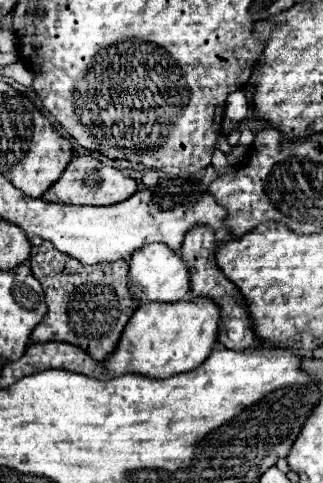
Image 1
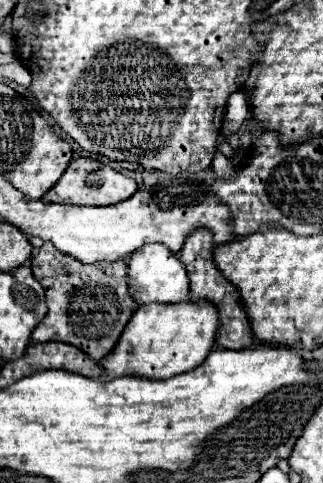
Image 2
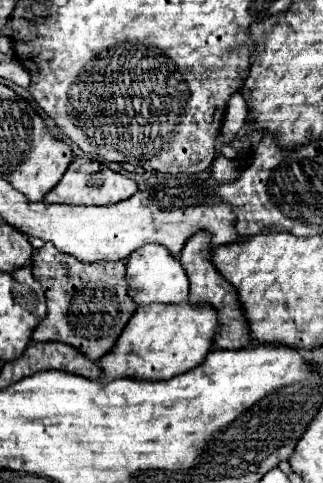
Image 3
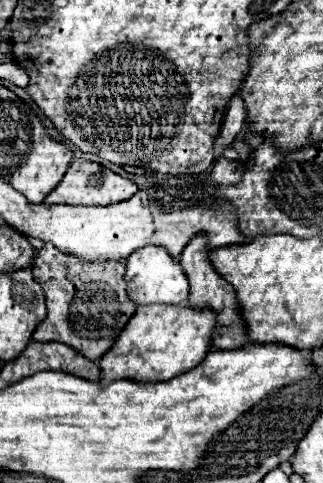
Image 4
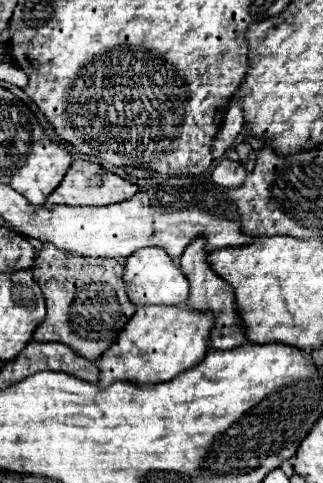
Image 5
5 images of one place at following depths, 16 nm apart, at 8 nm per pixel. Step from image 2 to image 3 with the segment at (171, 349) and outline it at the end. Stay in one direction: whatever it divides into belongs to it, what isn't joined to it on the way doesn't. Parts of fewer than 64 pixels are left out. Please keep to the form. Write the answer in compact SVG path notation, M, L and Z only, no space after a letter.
M148 304L148 306L138 306L130 322L126 324L124 332L120 334L120 340L112 346L108 354L104 354L98 364L104 372L106 382L116 380L116 378L140 378L140 380L170 380L176 374L184 374L186 370L196 368L206 352L212 348L212 334L216 328L216 312L208 306L192 306L192 304Z

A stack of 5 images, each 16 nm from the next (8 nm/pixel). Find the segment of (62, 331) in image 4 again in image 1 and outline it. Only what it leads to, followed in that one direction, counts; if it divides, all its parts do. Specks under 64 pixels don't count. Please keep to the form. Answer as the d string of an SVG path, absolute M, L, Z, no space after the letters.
M44 242L30 256L30 266L32 274L46 292L48 304L48 314L34 328L32 342L68 342L82 348L98 362L110 356L122 336L124 326L138 308L138 302L128 292L128 264L124 260L116 260L86 266Z

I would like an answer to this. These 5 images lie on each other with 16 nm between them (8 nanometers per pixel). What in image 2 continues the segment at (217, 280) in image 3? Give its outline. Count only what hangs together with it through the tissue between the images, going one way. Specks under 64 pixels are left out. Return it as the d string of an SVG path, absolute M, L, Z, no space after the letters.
M198 228L196 232L192 232L186 238L184 248L180 250L180 260L184 260L184 264L188 268L188 278L190 278L190 302L206 300L206 302L214 304L218 308L218 320L220 320L218 330L216 330L216 344L222 348L228 348L228 350L244 350L244 348L256 344L252 338L250 322L246 318L246 310L244 310L238 290L216 268L212 254L214 254L212 232L206 228Z

